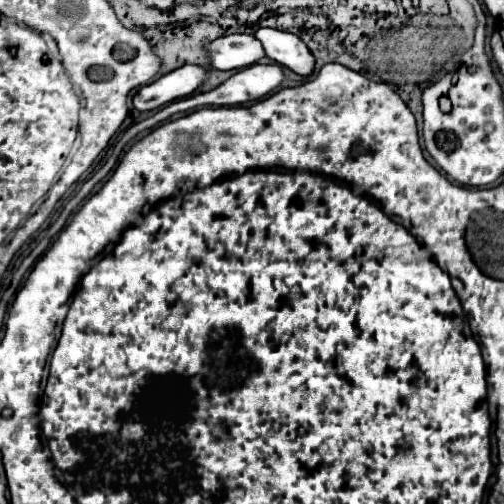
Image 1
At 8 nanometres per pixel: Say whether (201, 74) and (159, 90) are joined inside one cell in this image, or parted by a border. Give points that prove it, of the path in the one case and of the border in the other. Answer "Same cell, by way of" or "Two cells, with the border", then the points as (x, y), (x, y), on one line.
Same cell, by way of (180, 82)

